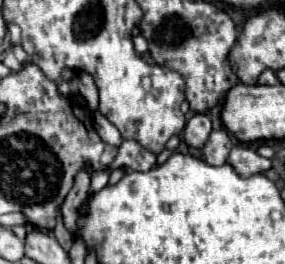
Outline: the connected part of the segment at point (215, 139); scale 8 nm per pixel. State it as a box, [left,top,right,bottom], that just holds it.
[203,129,233,165]

